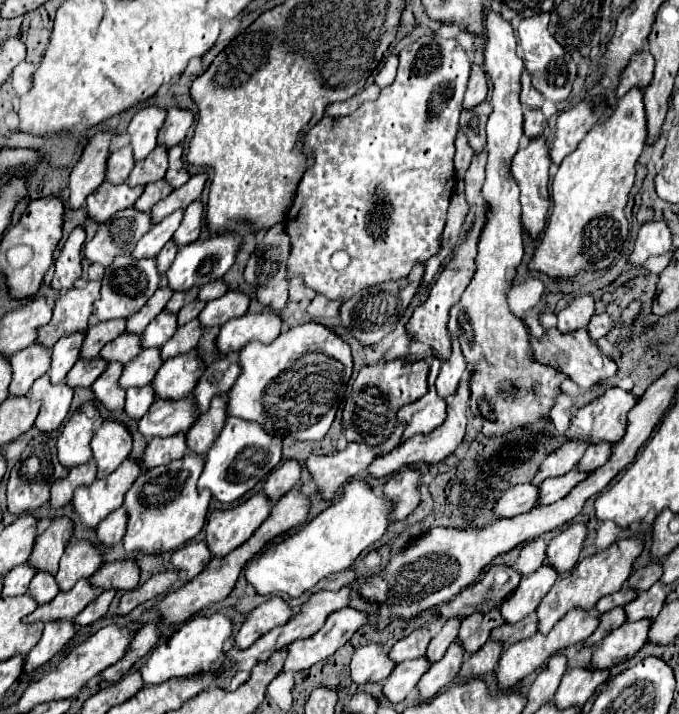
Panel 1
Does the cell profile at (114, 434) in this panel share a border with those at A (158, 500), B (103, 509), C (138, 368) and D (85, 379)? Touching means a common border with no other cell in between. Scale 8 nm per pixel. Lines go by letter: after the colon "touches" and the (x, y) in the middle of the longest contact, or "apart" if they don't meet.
A: apart
B: touches (113, 471)
C: apart
D: apart

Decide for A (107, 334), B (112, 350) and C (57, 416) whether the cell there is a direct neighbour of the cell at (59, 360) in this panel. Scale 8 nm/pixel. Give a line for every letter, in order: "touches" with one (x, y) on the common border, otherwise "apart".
A: touches (81, 345)
B: apart
C: touches (52, 382)

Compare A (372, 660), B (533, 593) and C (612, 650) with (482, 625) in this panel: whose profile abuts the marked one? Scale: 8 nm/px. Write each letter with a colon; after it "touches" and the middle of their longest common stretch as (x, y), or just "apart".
A: apart
B: touches (501, 614)
C: apart

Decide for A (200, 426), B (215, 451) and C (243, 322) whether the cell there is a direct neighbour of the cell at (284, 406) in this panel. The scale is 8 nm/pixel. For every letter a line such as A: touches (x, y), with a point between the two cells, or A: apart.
A: touches (225, 405)
B: touches (253, 422)
C: touches (260, 342)

